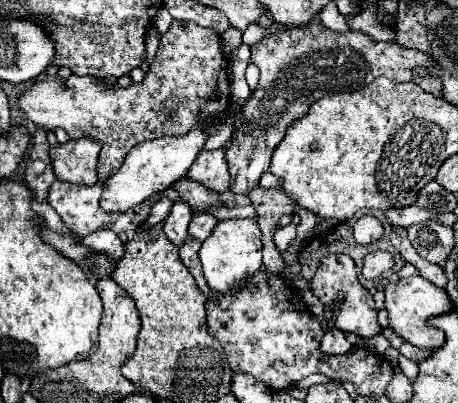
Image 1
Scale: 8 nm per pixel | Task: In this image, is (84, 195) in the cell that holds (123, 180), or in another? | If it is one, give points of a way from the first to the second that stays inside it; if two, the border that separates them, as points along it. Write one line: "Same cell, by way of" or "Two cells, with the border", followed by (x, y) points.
Two cells, with the border (105, 182), (105, 189), (102, 191), (102, 198), (100, 203), (102, 211), (119, 212)

